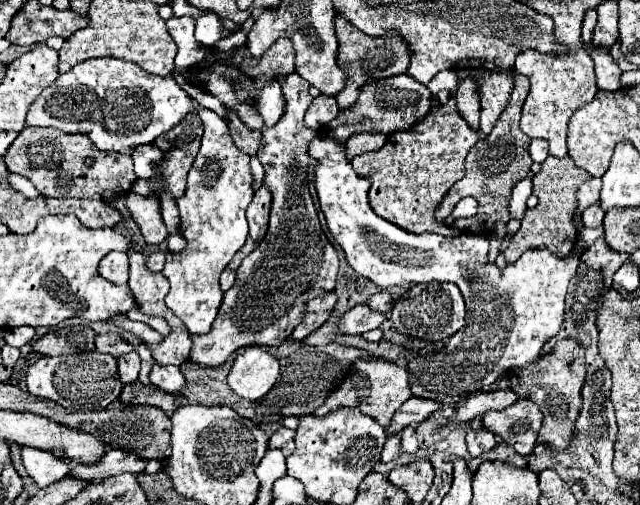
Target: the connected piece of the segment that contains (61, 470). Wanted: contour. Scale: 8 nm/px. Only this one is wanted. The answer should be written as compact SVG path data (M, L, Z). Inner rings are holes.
M41 451L39 453L33 453L33 457L21 457L27 473L33 477L33 481L43 489L51 483L57 483L61 481L69 471L71 467L65 465L61 459L57 459L53 453L49 451Z

